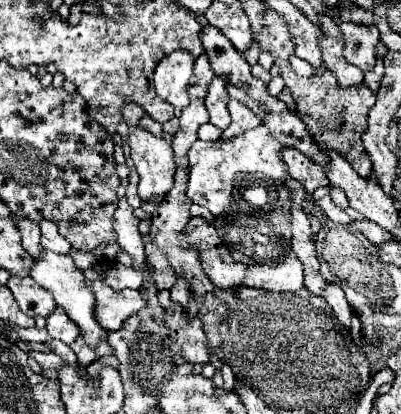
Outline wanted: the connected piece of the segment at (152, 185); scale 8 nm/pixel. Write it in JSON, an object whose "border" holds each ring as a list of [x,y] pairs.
{"border":[[[130,126],[130,158],[134,162],[134,168],[138,170],[140,176],[140,184],[138,184],[138,196],[148,202],[154,196],[166,194],[170,190],[172,184],[172,176],[174,176],[174,154],[170,148],[170,142],[166,138],[156,138],[152,136],[148,130],[140,128],[140,126]]]}

